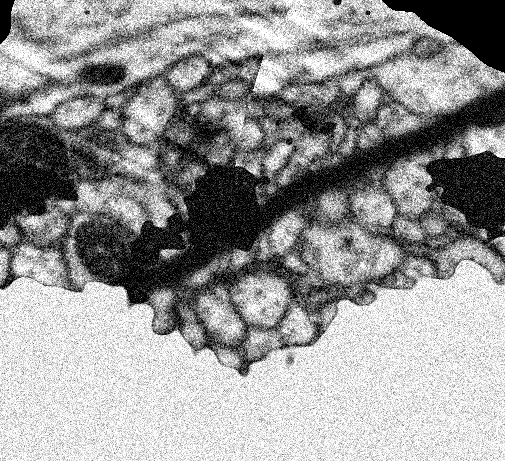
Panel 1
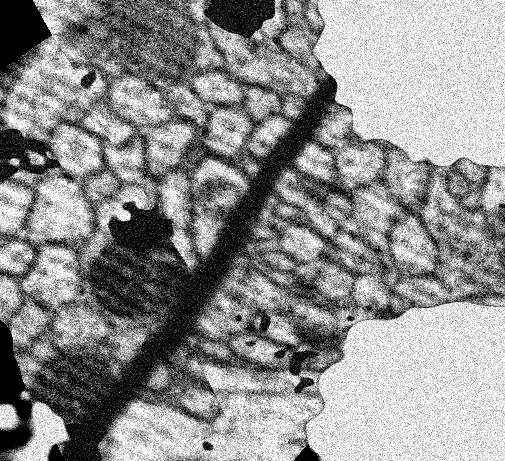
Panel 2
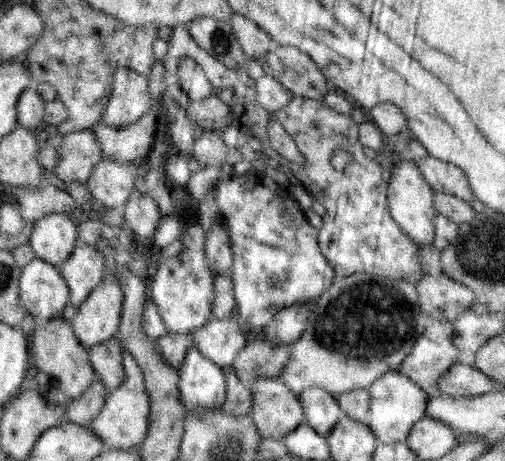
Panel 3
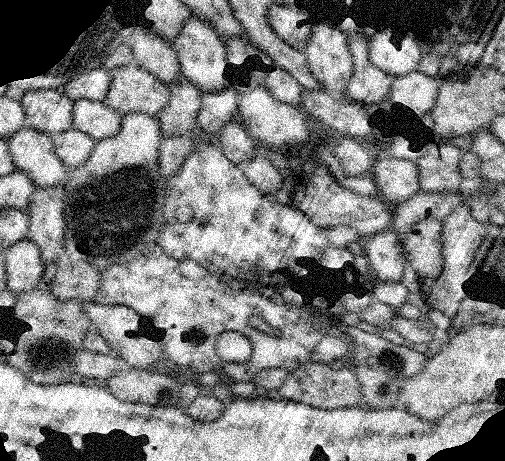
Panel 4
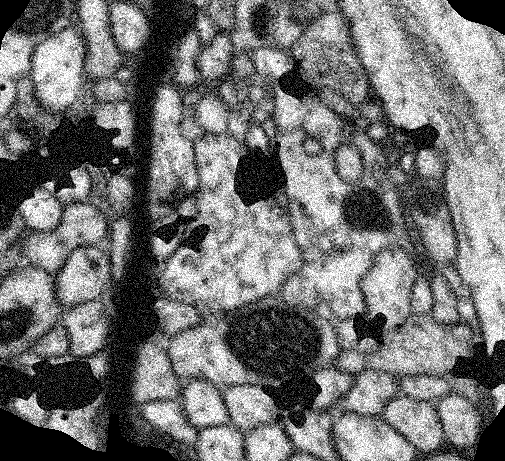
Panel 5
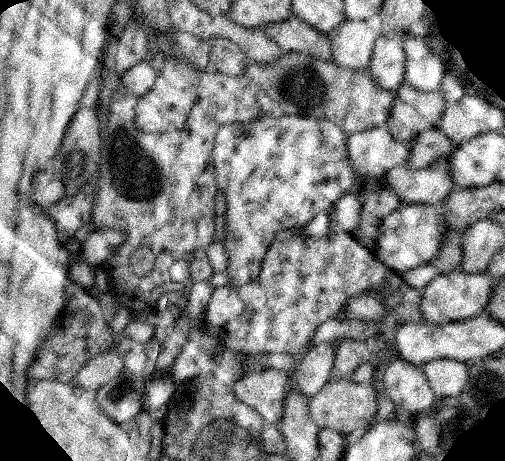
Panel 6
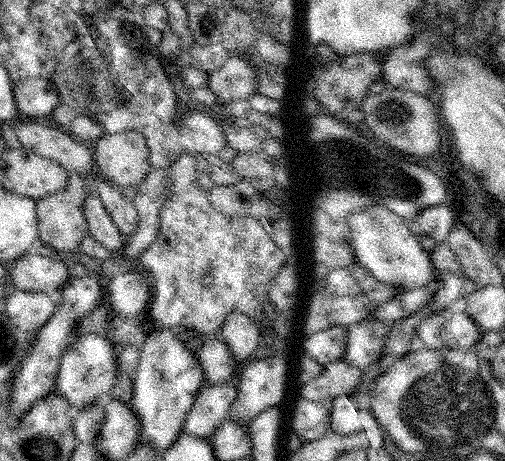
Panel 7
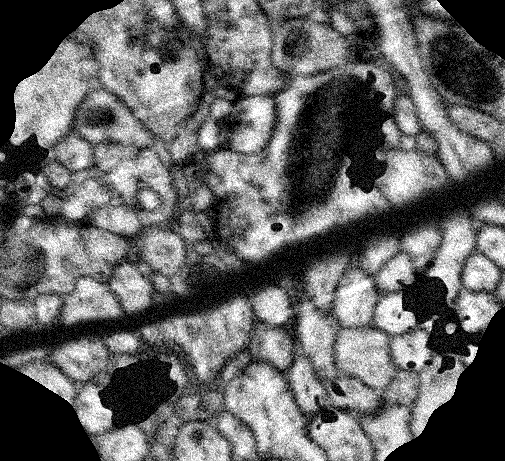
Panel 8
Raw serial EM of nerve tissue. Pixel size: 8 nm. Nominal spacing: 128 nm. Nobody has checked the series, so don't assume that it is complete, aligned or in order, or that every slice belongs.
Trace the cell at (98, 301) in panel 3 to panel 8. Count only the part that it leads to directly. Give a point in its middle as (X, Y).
(204, 457)

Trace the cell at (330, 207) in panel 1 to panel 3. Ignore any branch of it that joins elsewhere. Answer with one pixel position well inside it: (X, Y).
(143, 216)

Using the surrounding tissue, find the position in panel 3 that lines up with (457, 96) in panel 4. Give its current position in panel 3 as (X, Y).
(8, 218)

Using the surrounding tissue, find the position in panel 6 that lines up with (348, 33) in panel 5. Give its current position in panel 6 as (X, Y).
(60, 341)

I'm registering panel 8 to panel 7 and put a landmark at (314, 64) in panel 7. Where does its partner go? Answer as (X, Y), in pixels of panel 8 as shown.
(223, 72)

